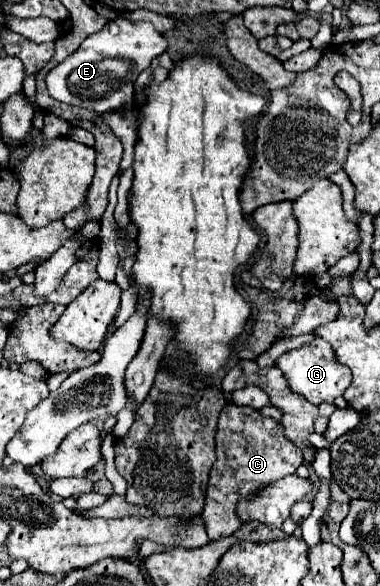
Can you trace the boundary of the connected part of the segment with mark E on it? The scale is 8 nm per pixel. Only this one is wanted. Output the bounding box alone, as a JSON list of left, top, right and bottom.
[46,17,168,113]

